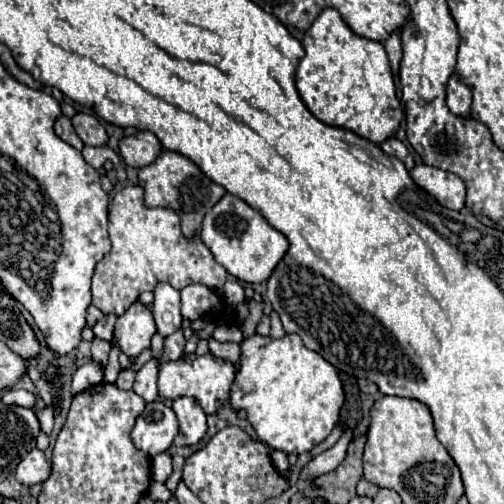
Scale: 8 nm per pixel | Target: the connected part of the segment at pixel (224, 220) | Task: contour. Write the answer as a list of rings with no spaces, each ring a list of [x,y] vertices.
[[[225,193],[221,201],[203,217],[201,239],[213,253],[215,261],[219,261],[227,269],[227,273],[247,283],[267,281],[289,249],[289,241],[283,233],[273,229],[261,213],[257,213],[243,199],[231,193]]]

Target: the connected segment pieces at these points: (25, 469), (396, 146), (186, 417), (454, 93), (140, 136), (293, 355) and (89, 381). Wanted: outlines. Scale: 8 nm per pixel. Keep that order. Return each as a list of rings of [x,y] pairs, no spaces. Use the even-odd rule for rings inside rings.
[[[33,449],[27,453],[27,457],[17,465],[15,477],[19,483],[31,487],[35,483],[43,483],[51,475],[51,463],[45,459],[45,453],[39,449]]]
[[[391,137],[391,139],[387,139],[385,143],[381,143],[381,149],[383,149],[387,155],[397,157],[399,161],[403,161],[403,165],[405,165],[409,171],[415,167],[415,161],[413,161],[409,149],[407,149],[397,137]]]
[[[191,397],[173,399],[171,409],[179,419],[179,435],[175,437],[175,445],[195,445],[207,431],[203,409]]]
[[[451,75],[447,83],[447,107],[459,117],[469,117],[471,89],[459,79],[459,75]]]
[[[139,131],[119,141],[119,153],[129,167],[139,169],[149,165],[151,161],[155,161],[159,151],[161,151],[161,143],[151,131]]]
[[[251,335],[241,343],[239,373],[231,387],[231,407],[245,409],[257,437],[271,449],[299,455],[327,439],[339,423],[345,393],[337,369],[319,353],[307,349],[299,335],[281,339]]]
[[[91,361],[91,365],[81,365],[73,375],[73,393],[81,393],[99,383],[103,383],[103,367],[97,361]]]

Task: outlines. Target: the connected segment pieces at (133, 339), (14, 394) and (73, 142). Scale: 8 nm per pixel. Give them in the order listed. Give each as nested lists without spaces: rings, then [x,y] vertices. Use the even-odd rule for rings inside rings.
[[[135,301],[123,315],[117,317],[115,331],[113,331],[113,343],[127,357],[137,357],[143,349],[149,347],[155,331],[157,329],[155,329],[151,309]]]
[[[9,389],[3,395],[3,403],[19,405],[19,407],[35,407],[37,397],[31,391],[25,391],[25,389]]]
[[[61,115],[61,117],[55,119],[55,133],[57,133],[65,143],[69,143],[71,147],[83,149],[83,143],[81,143],[81,139],[77,137],[77,133],[73,131],[73,125],[71,125],[71,119],[69,119],[69,117]]]

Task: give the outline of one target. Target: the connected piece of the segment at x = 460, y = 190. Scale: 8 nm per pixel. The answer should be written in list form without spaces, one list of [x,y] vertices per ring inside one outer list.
[[[417,165],[411,171],[411,177],[421,189],[433,195],[443,207],[453,211],[461,211],[465,207],[465,183],[455,173],[429,167],[429,165]]]

